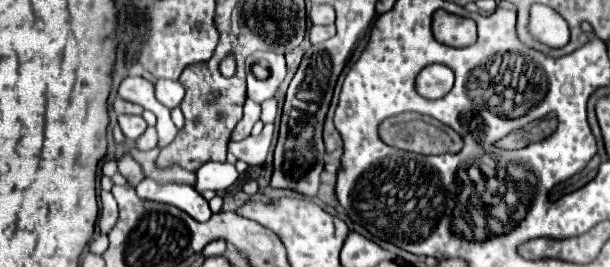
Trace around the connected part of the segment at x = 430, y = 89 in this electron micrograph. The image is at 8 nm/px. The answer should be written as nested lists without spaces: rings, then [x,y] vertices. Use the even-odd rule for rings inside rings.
[[[444,64],[426,66],[416,78],[416,92],[428,100],[444,98],[454,84],[454,72]]]

